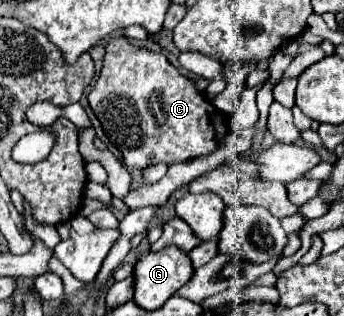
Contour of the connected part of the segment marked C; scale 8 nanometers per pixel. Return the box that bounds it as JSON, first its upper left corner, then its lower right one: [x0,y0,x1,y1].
[87,36,231,168]

